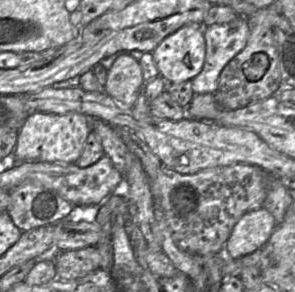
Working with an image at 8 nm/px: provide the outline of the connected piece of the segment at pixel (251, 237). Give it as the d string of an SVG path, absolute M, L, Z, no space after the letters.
M262 207L246 213L234 226L224 248L225 254L239 259L261 249L275 227L273 216Z

